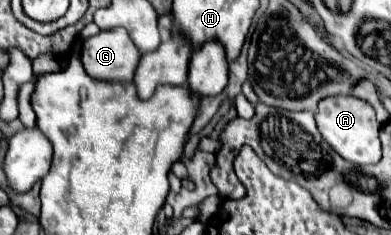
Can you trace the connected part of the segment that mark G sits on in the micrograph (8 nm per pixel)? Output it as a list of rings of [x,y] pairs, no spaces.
[[[125,29],[101,31],[85,39],[81,51],[81,63],[89,77],[125,83],[133,79],[139,63],[139,53]]]

